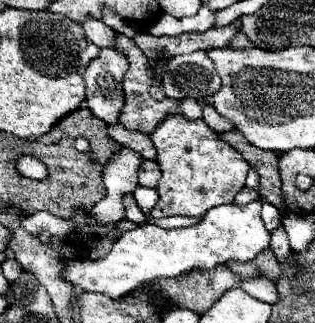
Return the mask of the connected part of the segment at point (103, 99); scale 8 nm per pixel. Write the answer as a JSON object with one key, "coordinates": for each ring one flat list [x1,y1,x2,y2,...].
{"coordinates":[[101,48,101,54,87,66,83,78,87,86,87,106,105,124,119,122,123,98,123,76,129,68,125,56,113,48]]}

